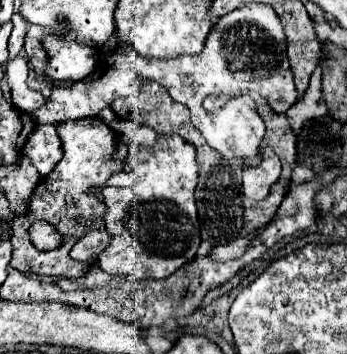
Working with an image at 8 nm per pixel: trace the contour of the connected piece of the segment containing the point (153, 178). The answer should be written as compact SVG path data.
M171 134L171 136L157 136L157 142L155 146L151 148L143 148L143 146L137 146L137 152L129 154L127 156L127 162L129 162L129 170L133 170L137 174L137 182L131 184L131 186L105 186L103 188L103 204L105 204L105 214L103 214L103 226L105 230L111 234L111 240L109 240L109 246L101 252L101 258L99 258L99 268L105 270L107 274L113 274L113 276L131 276L131 278L167 278L171 276L179 266L183 266L185 262L191 262L195 258L195 252L199 248L199 242L201 242L201 236L199 236L199 222L197 222L197 206L195 206L195 186L197 186L197 162L195 162L195 148L183 140L181 136L177 134Z

